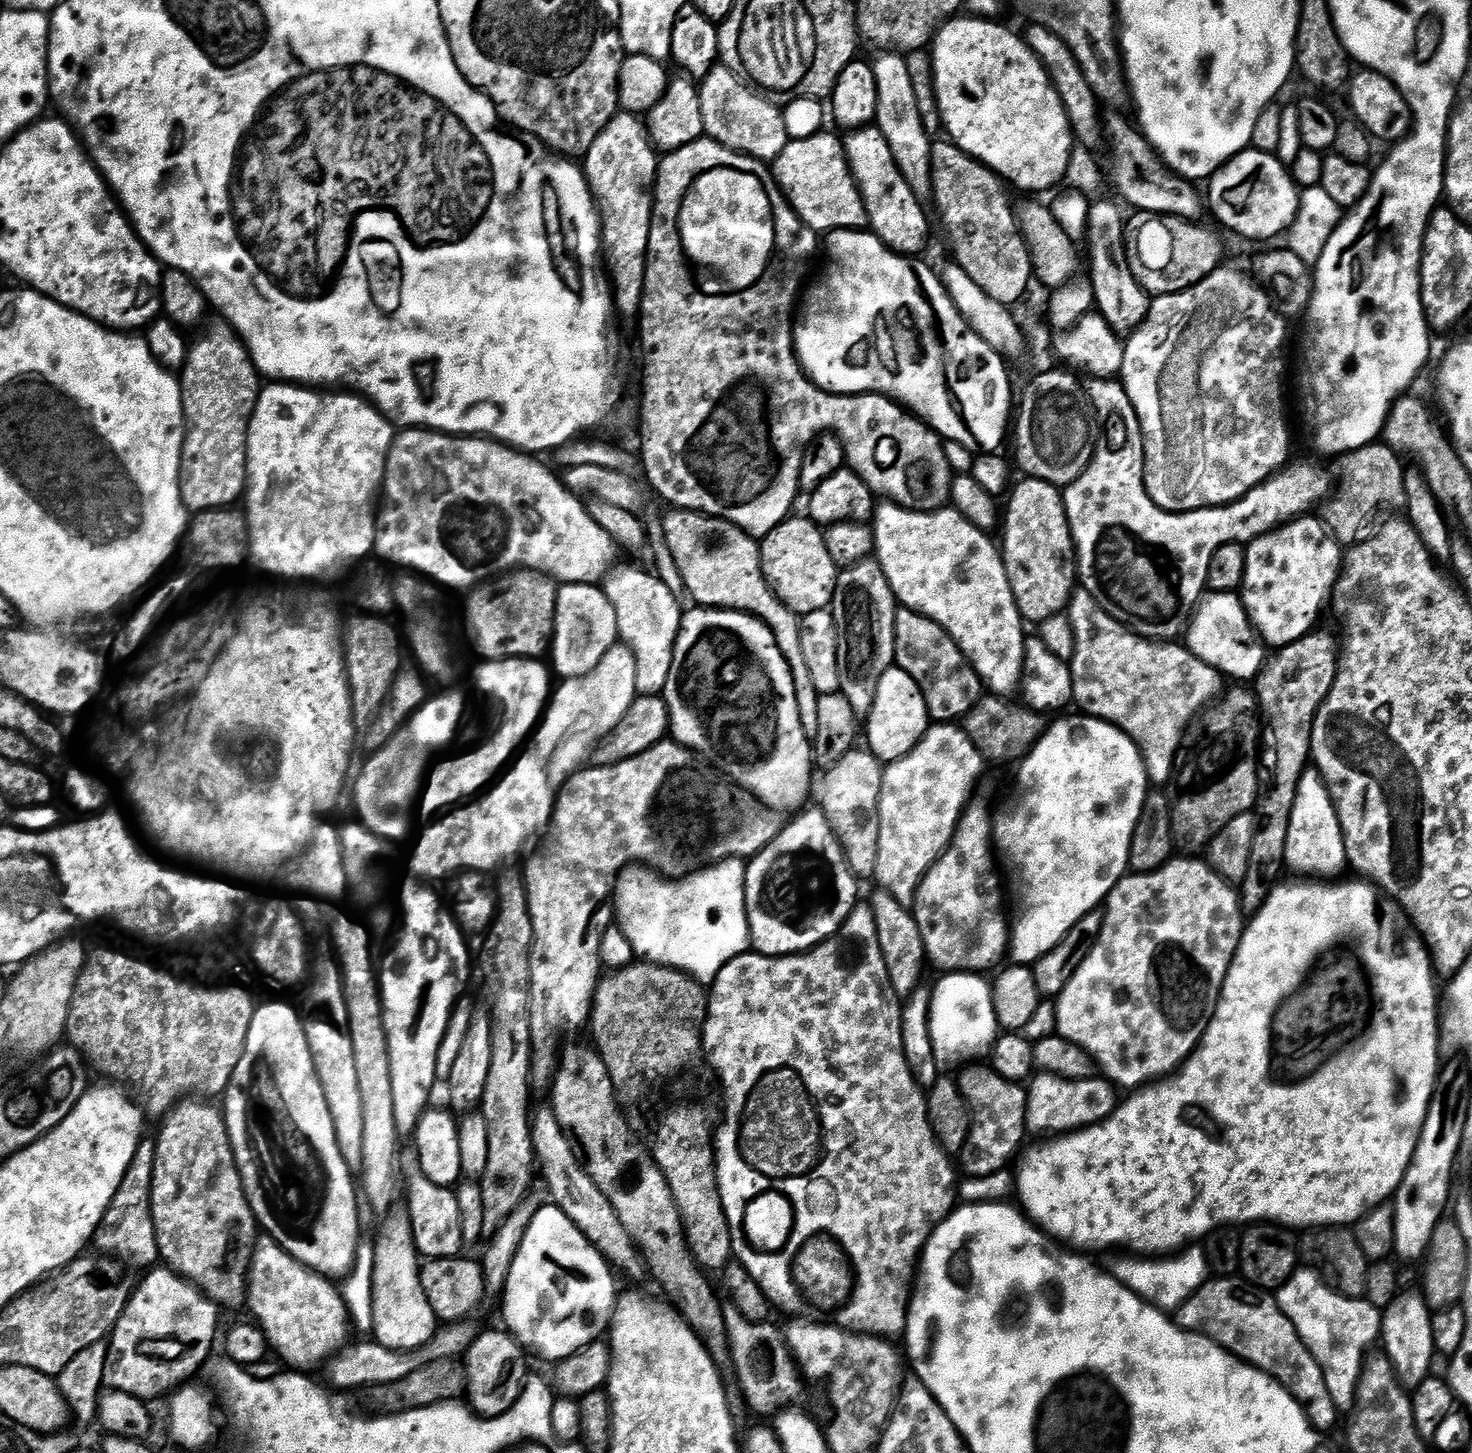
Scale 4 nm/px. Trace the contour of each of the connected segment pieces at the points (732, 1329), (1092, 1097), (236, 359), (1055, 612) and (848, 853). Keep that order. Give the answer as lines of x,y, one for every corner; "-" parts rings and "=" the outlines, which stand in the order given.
734,1302
723,1303
723,1316
732,1358
749,1406
758,1414
772,1414
796,1401
803,1383
797,1376
794,1358
781,1330
779,1332
770,1322
754,1324
747,1321
=
1036,1074
1031,1077
1027,1093
1028,1132
1032,1134
1034,1132
1072,1134
1077,1130
1103,1123
1118,1107
1117,1089
1104,1078
1067,1080
1060,1076
=
219,323
210,325
208,333
189,347
188,358
178,376
186,425
184,456
180,460
180,492
184,496
185,508
192,514
208,509
227,509
235,505
232,503
239,496
241,499
245,495
248,486
248,427
262,391
262,376
256,370
256,361
247,344
231,324
=
1045,480
1021,481
1016,489
1011,489
1008,508
1006,504
1002,512
1002,555
1020,615
1029,625
1038,626
1046,618
1061,615
1071,601
1078,584
1076,546
1072,543
1061,489
=
854,750
838,764
838,766
827,771
824,780
824,793
818,801
828,821
832,823
832,829
836,832
836,837
840,839
840,846
844,849
844,856
848,859
848,867
852,869
857,878
875,877
878,866
878,852
880,850
880,795
882,794
882,784
884,782
884,768
881,761
872,755
871,751

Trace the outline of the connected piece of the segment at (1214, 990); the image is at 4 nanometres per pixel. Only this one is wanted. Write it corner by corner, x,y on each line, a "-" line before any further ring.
1173,858
1168,863
1163,864
1161,868
1157,868
1155,872
1137,872
1123,876
1112,887
1112,892
1107,898
1104,926
1100,931
1100,937
1096,939
1096,945
1092,947
1090,954
1082,962
1082,966
1078,966
1074,978
1070,978
1070,982
1061,990
1055,1001
1056,1032
1058,1035
1087,1052
1094,1061
1095,1067
1117,1089
1140,1090
1153,1082
1163,1081
1165,1078
1171,1077
1177,1070
1183,1069
1189,1057
1199,1048
1200,1042
1214,1018
1216,1008
1220,1004
1224,983
1229,970
1232,968
1232,961
1236,959
1240,940
1244,937
1246,913
1242,907
1241,893
1228,881
1222,879
1211,864
1203,859
1200,860

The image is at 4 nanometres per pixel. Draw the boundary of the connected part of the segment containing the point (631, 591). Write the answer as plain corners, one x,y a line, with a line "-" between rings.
618,568
608,574
604,589
615,606
620,635
636,657
638,689
645,695
657,695
664,692
672,674
684,610
679,597
657,575
636,568

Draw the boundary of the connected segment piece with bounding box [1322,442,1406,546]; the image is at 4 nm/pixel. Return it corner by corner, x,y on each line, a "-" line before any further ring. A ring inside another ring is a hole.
1373,442
1347,453
1344,460
1344,485
1340,494
1325,508
1323,523
1332,536
1344,546
1357,543
1356,535
1364,528
1364,523
1387,505
1384,496
1396,493
1396,484
1404,484
1405,465
1396,468
1401,457
1392,448
1383,442

